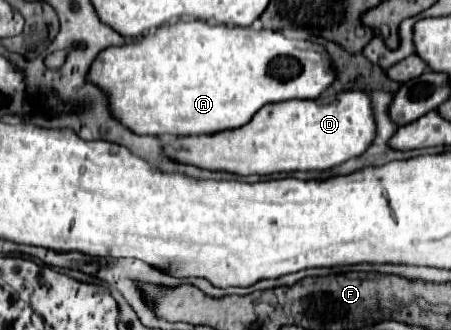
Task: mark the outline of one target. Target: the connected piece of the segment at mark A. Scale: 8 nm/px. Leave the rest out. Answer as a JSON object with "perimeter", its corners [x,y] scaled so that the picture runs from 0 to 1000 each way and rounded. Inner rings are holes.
{"perimeter":[[[450,61],[384,67],[322,103],[304,127],[233,145],[206,182],[193,242],[233,279],[242,339],[255,364],[299,406],[330,412],[424,412],[530,388],[548,376],[579,321],[650,297],[703,297],[743,242],[738,200],[716,139],[681,121],[645,121],[610,91],[570,97],[554,79],[463,73]],[[636,170],[659,188],[636,188]]]}

